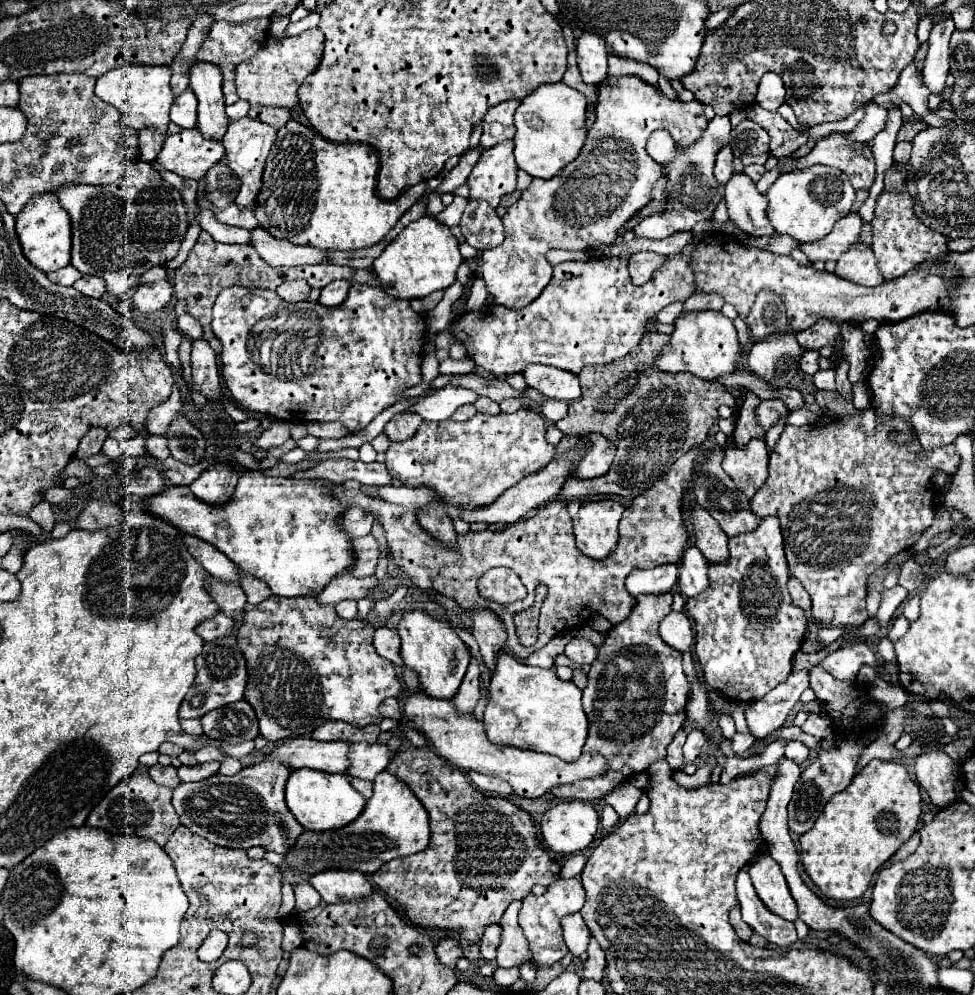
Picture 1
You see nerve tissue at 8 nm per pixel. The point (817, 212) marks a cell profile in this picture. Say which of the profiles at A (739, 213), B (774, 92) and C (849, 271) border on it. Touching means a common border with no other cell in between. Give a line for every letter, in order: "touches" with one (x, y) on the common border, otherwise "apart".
A: touches (767, 216)
B: apart
C: apart

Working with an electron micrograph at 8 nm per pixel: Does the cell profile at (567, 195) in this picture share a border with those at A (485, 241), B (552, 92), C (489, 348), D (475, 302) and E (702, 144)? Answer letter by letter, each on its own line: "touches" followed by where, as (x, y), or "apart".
A: touches (502, 241)
B: touches (568, 163)
C: touches (531, 302)
D: touches (485, 286)
E: touches (672, 138)

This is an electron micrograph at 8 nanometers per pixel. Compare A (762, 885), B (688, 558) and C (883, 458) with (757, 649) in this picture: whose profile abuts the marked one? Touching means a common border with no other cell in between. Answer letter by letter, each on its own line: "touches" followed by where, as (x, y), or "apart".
A: apart
B: touches (707, 583)
C: touches (782, 541)

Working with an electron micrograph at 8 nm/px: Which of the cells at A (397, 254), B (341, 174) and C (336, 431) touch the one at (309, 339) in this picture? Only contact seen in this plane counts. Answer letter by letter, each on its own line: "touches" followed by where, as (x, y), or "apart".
A: touches (391, 296)
B: apart
C: touches (331, 421)

